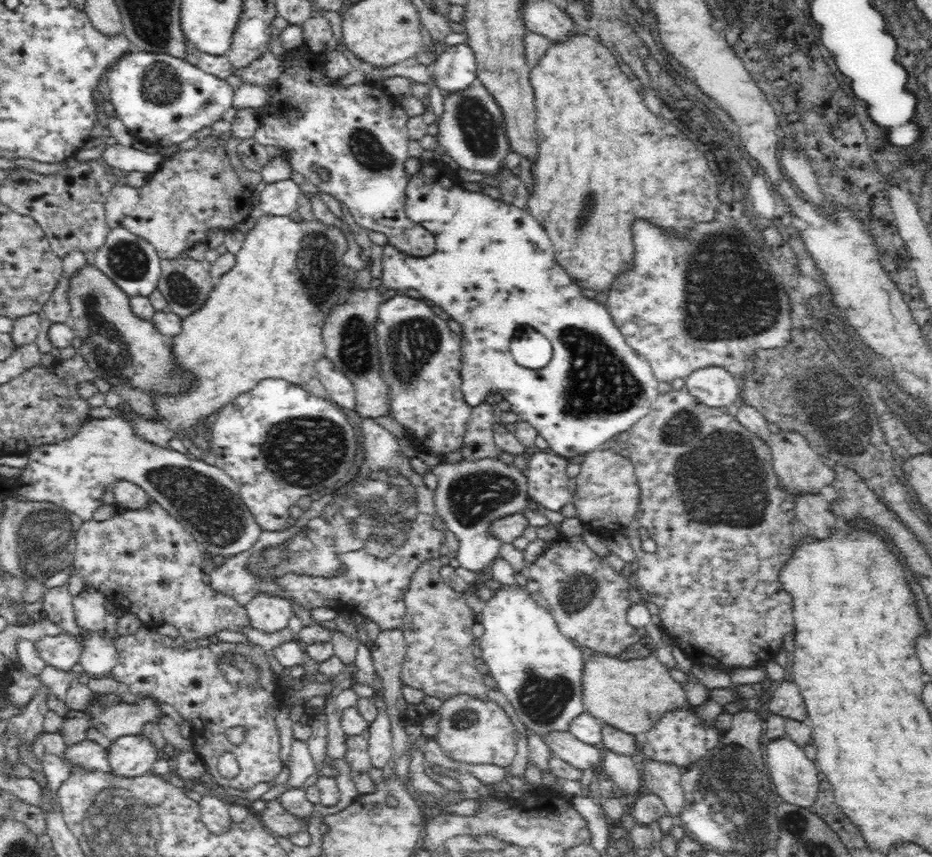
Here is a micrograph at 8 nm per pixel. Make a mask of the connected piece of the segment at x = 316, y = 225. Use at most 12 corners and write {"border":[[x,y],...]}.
{"border":[[257,214],[170,339],[183,395],[135,434],[168,446],[261,380],[303,385],[345,294],[349,238]]}

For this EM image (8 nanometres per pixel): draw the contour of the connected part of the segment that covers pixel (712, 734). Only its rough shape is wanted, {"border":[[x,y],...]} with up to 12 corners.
{"border":[[692,710],[664,714],[641,756],[686,766],[719,743]]}

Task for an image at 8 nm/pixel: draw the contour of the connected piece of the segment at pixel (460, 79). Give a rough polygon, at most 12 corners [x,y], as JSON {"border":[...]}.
{"border":[[467,44],[450,45],[431,63],[442,94],[467,89],[480,73]]}

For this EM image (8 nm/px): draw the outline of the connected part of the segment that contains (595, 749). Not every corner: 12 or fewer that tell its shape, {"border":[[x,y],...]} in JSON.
{"border":[[570,730],[540,737],[554,756],[577,770],[599,770],[606,748]]}

